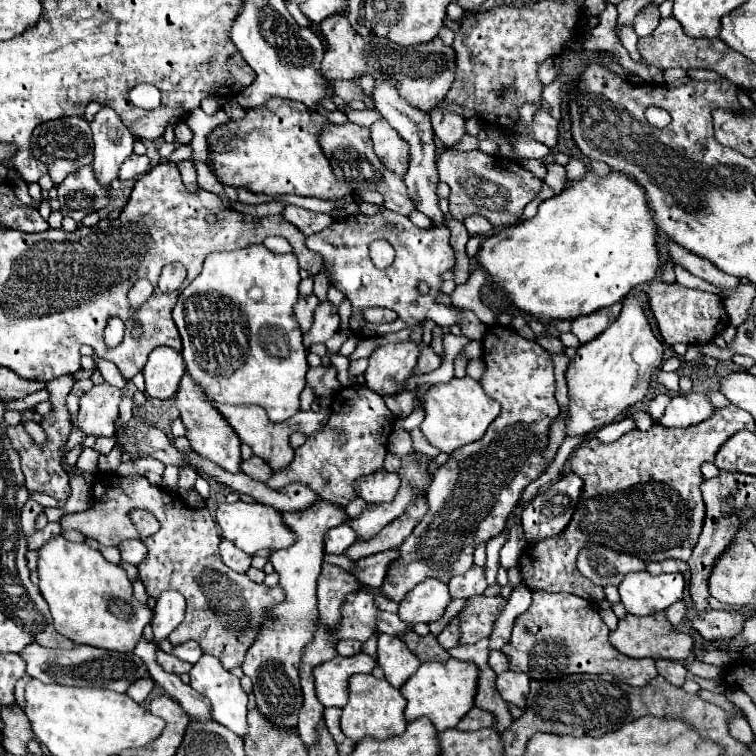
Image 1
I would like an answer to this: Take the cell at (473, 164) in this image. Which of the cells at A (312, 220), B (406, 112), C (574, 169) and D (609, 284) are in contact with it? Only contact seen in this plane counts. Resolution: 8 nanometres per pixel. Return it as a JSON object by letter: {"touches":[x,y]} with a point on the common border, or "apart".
{"A":"apart","B":{"touches":[436,167]},"C":"apart","D":{"touches":[508,225]}}

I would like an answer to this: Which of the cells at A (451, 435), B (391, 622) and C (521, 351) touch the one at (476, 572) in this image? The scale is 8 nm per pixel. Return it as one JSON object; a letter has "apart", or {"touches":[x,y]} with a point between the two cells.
{"A":"apart","B":"apart","C":{"touches":[459,575]}}

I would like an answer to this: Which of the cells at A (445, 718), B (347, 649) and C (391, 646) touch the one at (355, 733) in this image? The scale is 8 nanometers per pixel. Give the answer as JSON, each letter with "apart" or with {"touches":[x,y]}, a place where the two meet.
{"A":{"touches":[405,705]},"B":"apart","C":{"touches":[391,684]}}

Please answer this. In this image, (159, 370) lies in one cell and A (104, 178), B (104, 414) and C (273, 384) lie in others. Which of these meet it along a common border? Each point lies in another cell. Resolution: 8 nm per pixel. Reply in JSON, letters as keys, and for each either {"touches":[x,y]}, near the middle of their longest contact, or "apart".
{"A":"apart","B":"apart","C":{"touches":[183,360]}}

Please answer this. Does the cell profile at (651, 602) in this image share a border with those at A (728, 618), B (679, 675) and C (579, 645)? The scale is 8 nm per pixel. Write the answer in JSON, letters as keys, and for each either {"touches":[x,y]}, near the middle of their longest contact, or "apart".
{"A":"apart","B":"apart","C":"apart"}

